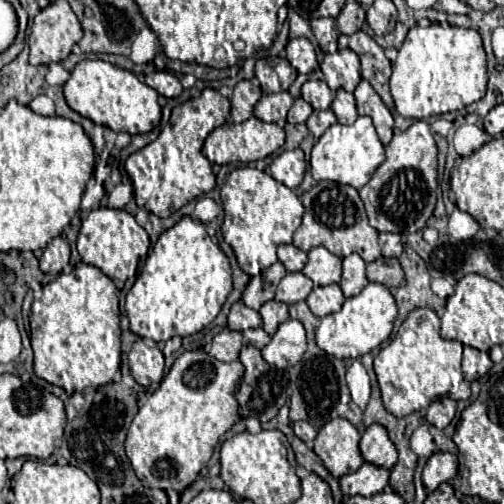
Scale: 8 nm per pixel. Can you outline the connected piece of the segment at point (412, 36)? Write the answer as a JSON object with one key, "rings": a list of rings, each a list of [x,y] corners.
{"rings":[[[415,25],[409,29],[397,61],[393,63],[391,95],[399,115],[425,119],[449,111],[463,109],[485,95],[487,89],[487,59],[481,35],[475,29],[439,25]]]}

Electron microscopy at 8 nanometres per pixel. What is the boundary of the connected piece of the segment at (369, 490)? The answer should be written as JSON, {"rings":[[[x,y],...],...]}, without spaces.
{"rings":[[[363,463],[359,471],[343,475],[339,483],[345,495],[371,497],[375,493],[381,493],[383,487],[389,483],[389,469],[377,467],[373,463]]]}

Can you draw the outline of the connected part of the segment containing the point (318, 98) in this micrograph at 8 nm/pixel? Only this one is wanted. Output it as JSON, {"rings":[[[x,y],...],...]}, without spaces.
{"rings":[[[315,75],[313,79],[305,81],[303,87],[301,87],[301,97],[315,109],[315,111],[321,111],[321,109],[329,109],[335,93],[329,89],[329,85],[319,77]]]}

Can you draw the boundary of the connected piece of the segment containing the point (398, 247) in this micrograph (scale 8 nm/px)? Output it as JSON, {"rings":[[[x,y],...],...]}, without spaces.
{"rings":[[[379,233],[379,245],[383,249],[383,257],[399,257],[403,251],[399,233]]]}

